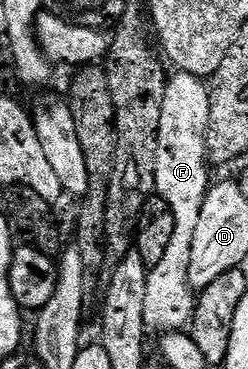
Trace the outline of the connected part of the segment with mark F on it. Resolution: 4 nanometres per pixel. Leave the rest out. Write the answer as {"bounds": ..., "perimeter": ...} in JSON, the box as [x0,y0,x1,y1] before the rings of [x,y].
{"bounds":[145,72,212,335],"perimeter":[[[173,72],[168,78],[166,99],[162,99],[162,123],[158,127],[158,163],[156,193],[174,215],[174,235],[162,263],[151,266],[146,283],[145,330],[157,329],[163,335],[180,331],[192,320],[197,298],[188,282],[190,251],[194,247],[194,231],[202,219],[204,200],[208,198],[208,124],[212,94],[203,80],[189,73]]]}

